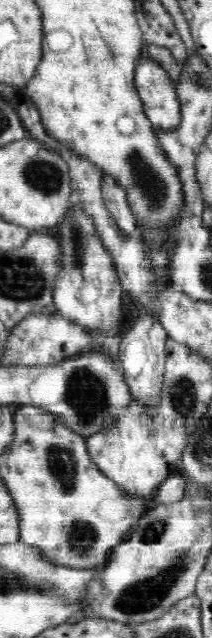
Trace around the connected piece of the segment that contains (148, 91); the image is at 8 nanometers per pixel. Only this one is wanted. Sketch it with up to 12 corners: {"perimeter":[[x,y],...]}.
{"perimeter":[[139,56],[133,83],[154,128],[180,126],[176,85]]}

